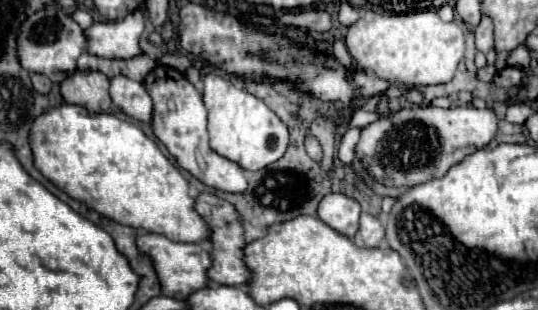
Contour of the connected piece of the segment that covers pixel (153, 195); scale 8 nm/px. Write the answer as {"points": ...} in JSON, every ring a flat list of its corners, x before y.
{"points":[[63,103,41,113,33,121,29,131,29,145,33,151,33,163,41,171,41,175,57,185,63,193,77,201,83,201,97,213,135,229,159,233,171,241,197,243,207,239,209,227,193,209,195,199,189,195,189,183,137,125,123,121,111,113,91,115,81,105]]}

